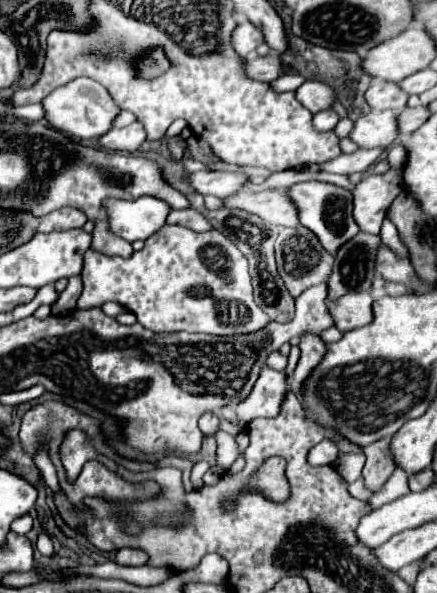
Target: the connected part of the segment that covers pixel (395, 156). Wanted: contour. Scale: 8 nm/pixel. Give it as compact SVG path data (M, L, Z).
M401 144L391 146L391 150L387 152L389 166L391 166L393 170L401 170L401 168L403 168L403 164L405 164L405 156L407 156L407 152L405 152L405 148L403 148Z

